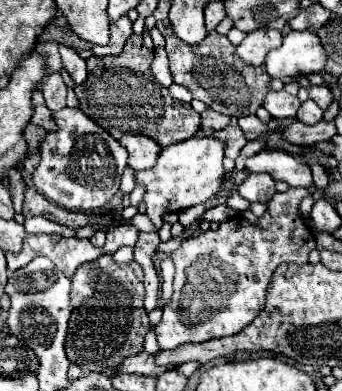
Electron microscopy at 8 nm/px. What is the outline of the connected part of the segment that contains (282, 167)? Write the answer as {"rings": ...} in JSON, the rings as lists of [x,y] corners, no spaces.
{"rings":[[[264,149],[252,159],[246,159],[246,169],[254,173],[270,173],[274,181],[286,181],[290,187],[312,187],[310,167],[286,151]]]}

